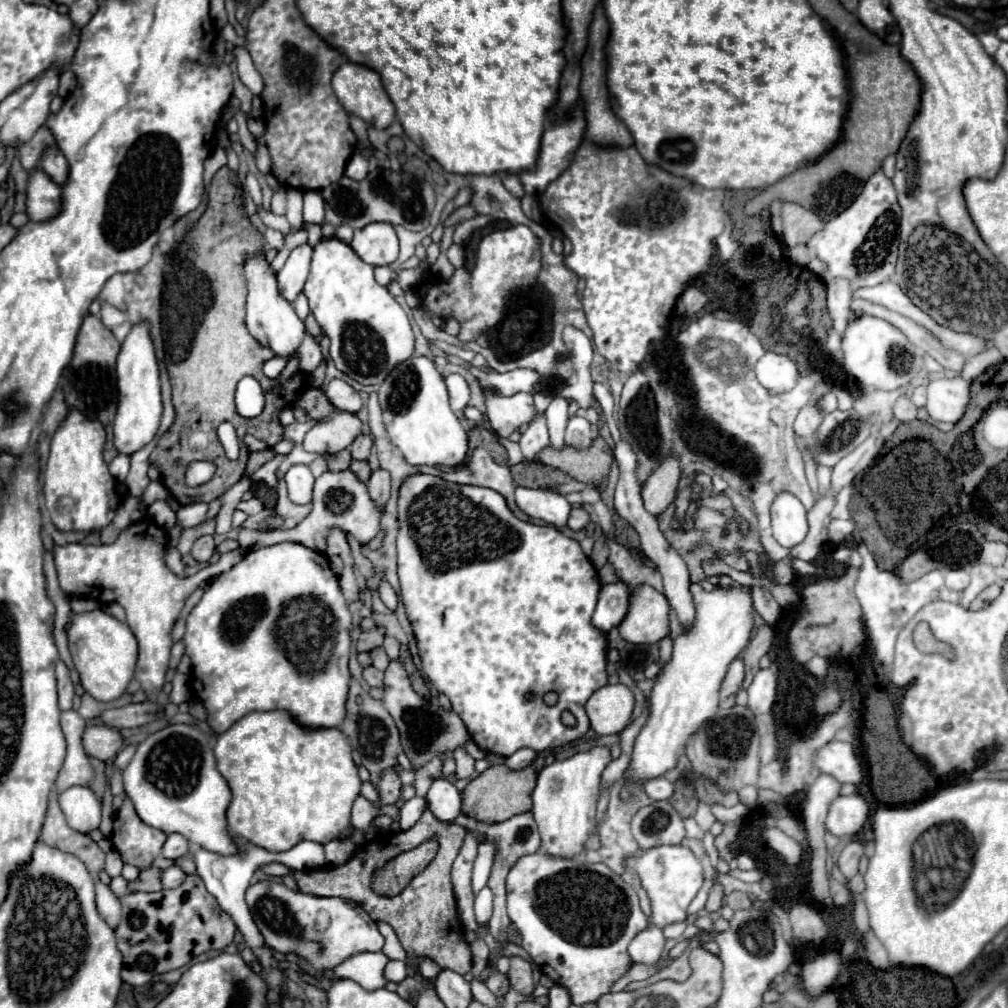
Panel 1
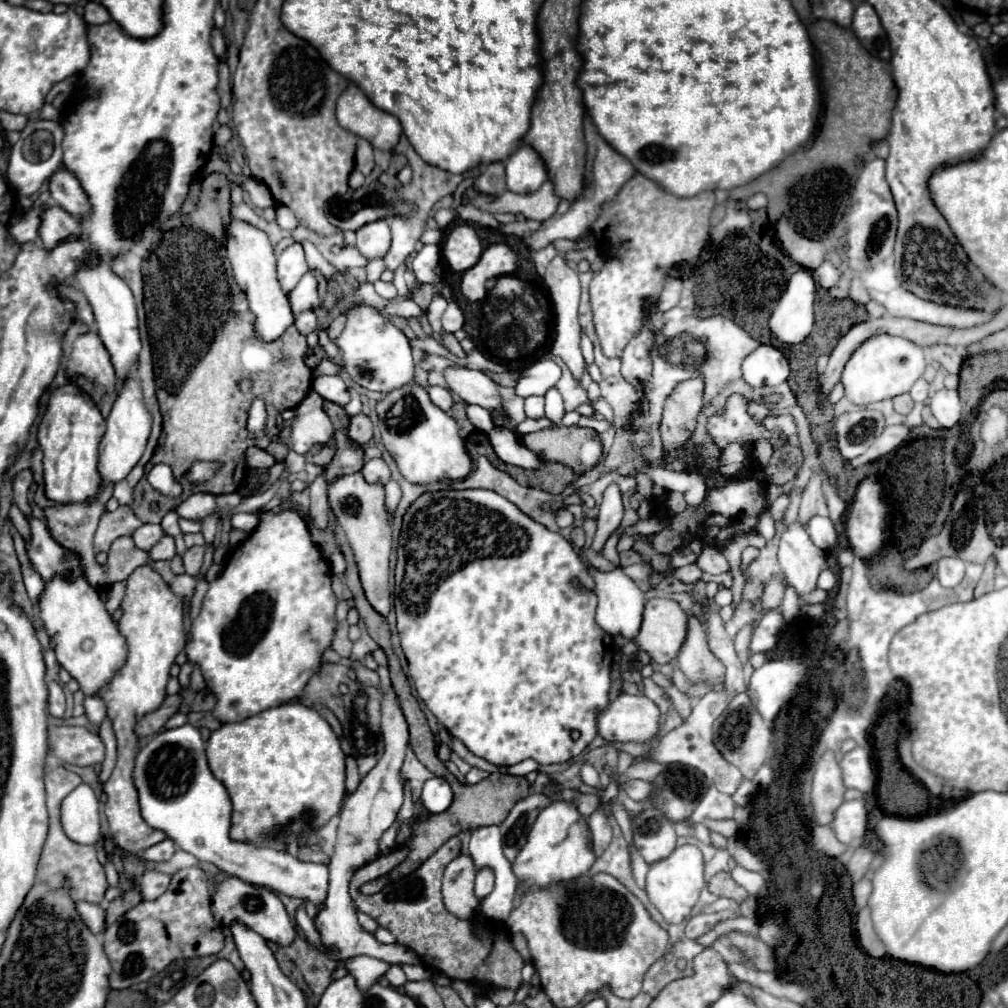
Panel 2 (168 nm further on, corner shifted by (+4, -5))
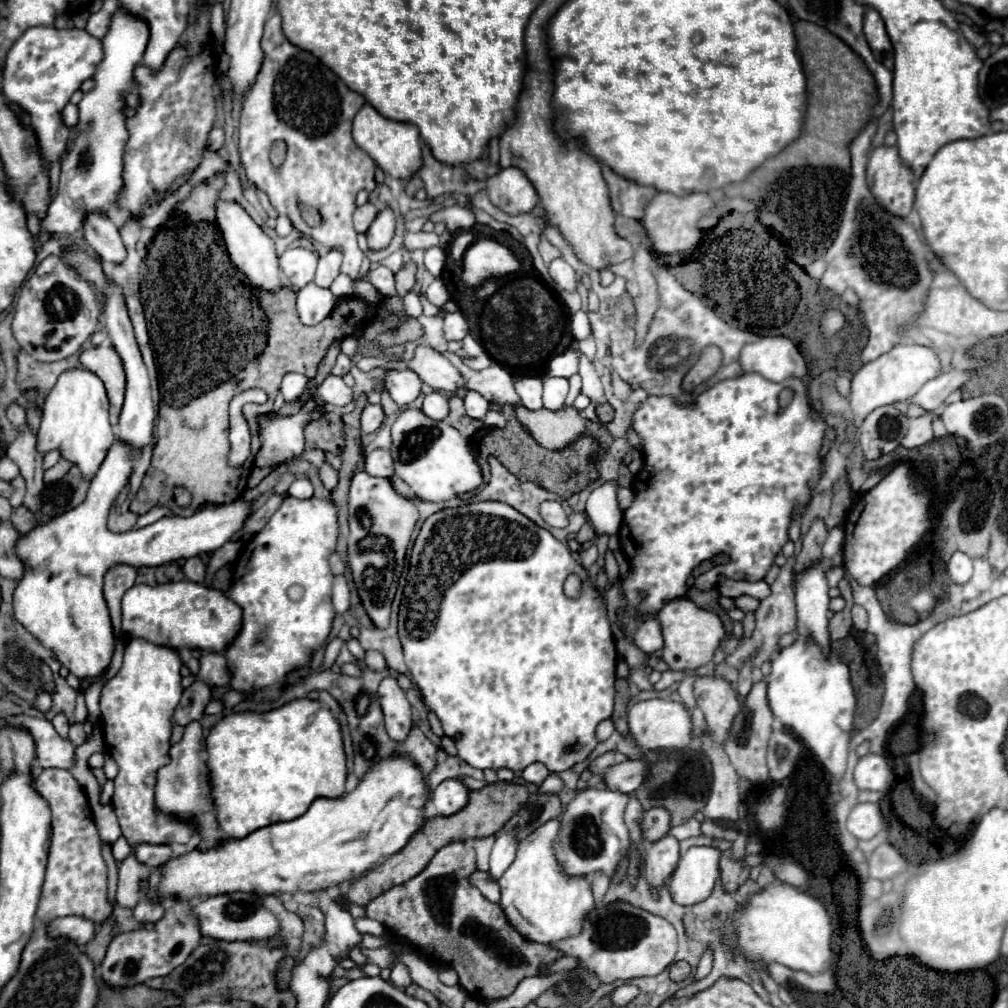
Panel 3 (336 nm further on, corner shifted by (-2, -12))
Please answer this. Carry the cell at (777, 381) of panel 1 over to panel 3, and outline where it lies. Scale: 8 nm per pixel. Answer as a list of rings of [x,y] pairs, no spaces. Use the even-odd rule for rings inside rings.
[[[765,336],[745,344],[739,362],[743,372],[757,372],[771,382],[783,382],[787,376],[803,378],[807,374],[801,352],[785,336]]]

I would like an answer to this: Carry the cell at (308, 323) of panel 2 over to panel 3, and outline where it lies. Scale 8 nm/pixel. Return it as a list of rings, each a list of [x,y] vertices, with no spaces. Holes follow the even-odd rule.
[[[309,282],[297,292],[297,310],[303,324],[313,326],[331,314],[337,304],[337,296],[327,288],[319,288],[315,282]]]

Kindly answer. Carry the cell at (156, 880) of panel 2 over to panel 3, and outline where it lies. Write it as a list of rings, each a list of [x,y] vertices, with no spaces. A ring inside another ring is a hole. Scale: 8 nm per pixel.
[[[141,900],[135,908],[133,908],[133,918],[139,924],[155,924],[157,920],[161,920],[165,914],[165,906],[163,902],[149,902],[149,900]]]

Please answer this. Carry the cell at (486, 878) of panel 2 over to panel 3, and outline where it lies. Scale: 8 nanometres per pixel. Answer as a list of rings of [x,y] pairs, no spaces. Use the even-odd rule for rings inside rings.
[[[511,828],[507,832],[499,832],[491,850],[491,876],[497,880],[515,860],[515,852],[519,846],[519,828]]]

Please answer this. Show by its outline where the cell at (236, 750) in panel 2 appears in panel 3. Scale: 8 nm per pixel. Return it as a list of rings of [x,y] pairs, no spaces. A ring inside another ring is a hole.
[[[297,698],[269,712],[237,712],[221,718],[205,738],[209,786],[221,830],[229,838],[243,838],[267,824],[299,818],[319,796],[345,794],[345,750],[337,718],[319,700]]]

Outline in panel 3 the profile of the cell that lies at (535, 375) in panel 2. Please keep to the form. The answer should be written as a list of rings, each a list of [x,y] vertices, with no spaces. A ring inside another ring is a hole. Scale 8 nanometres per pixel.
[[[567,348],[563,354],[553,356],[551,362],[549,362],[547,376],[571,378],[577,372],[577,368],[579,368],[579,356],[581,356],[581,352],[573,350],[573,348]]]

